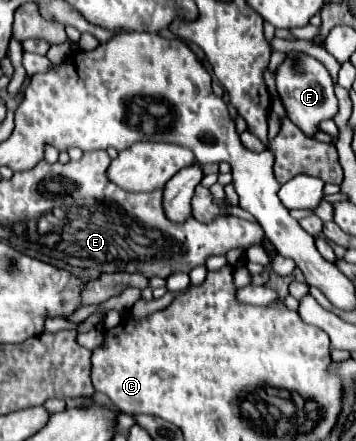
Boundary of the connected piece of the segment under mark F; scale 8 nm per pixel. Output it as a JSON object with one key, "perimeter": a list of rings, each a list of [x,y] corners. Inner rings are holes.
{"perimeter":[[[292,51],[286,55],[286,59],[278,65],[276,71],[276,87],[288,119],[308,137],[314,137],[320,131],[318,125],[322,121],[334,119],[338,115],[338,99],[334,95],[332,75],[318,59],[306,53]]]}

